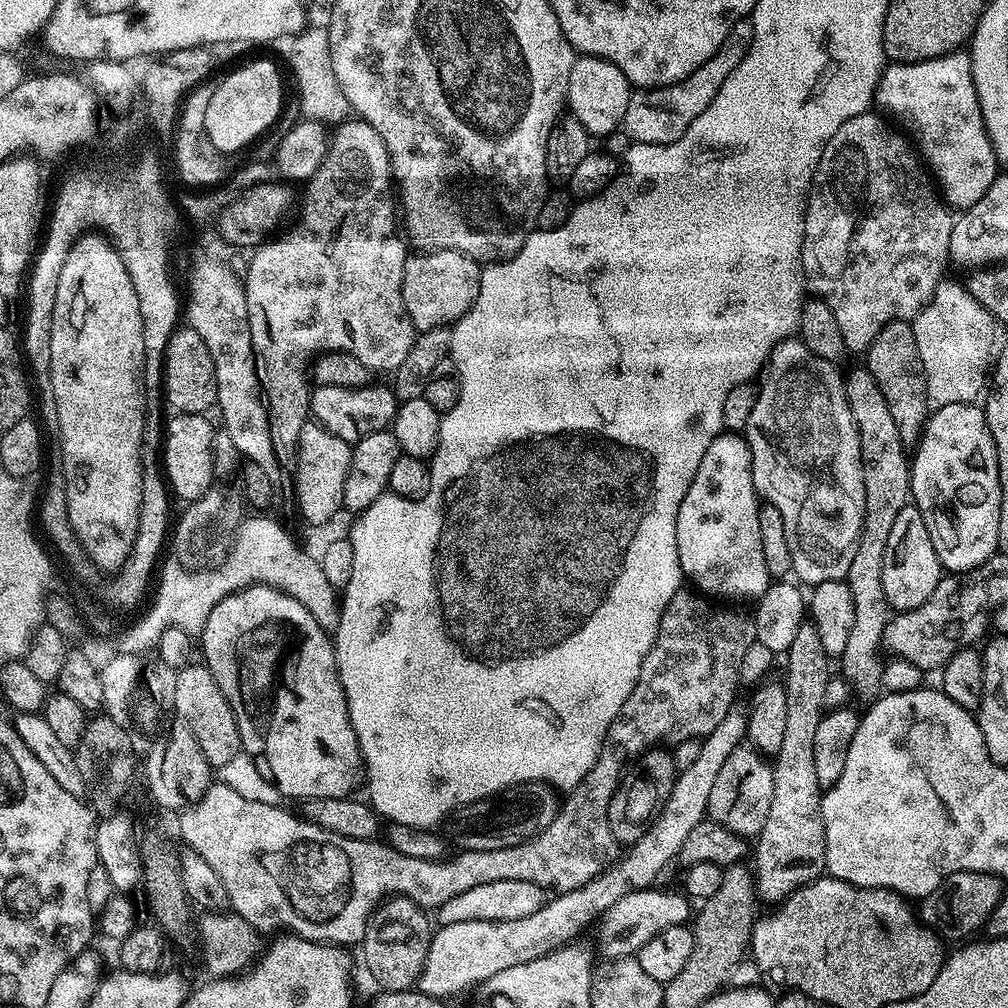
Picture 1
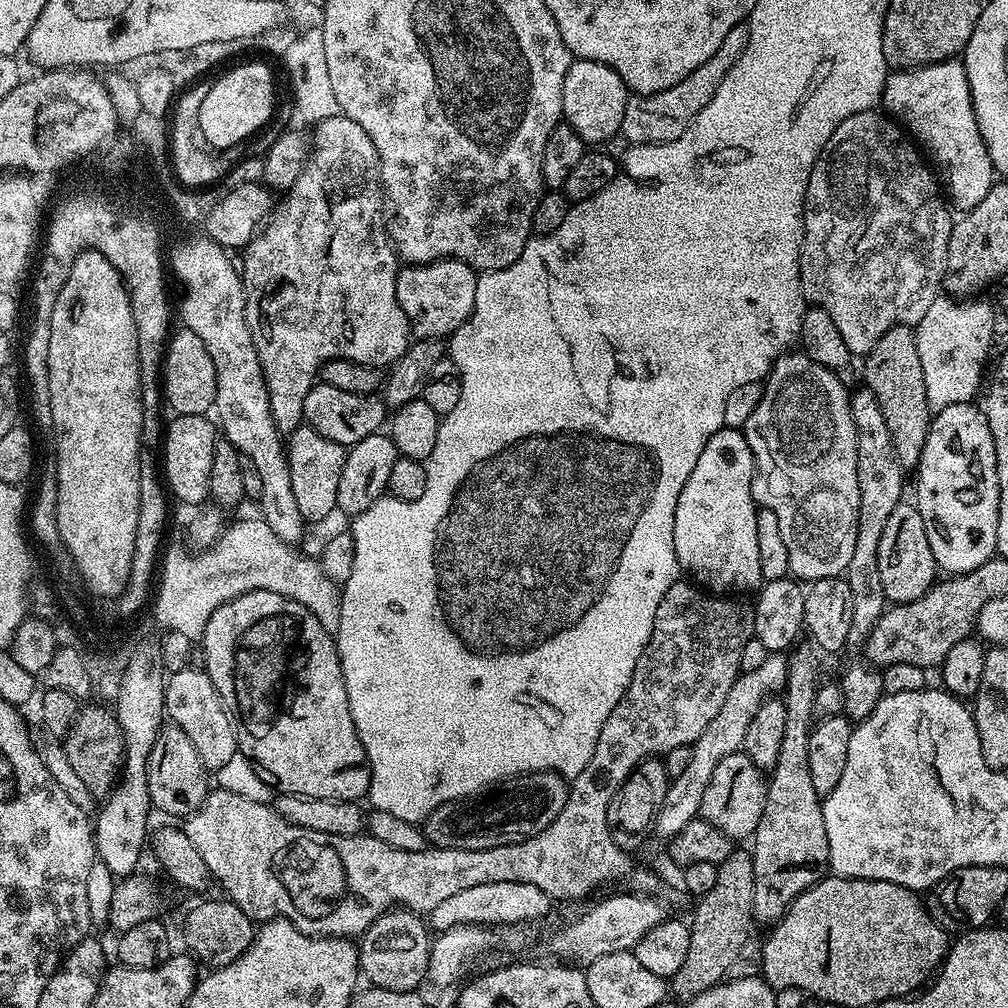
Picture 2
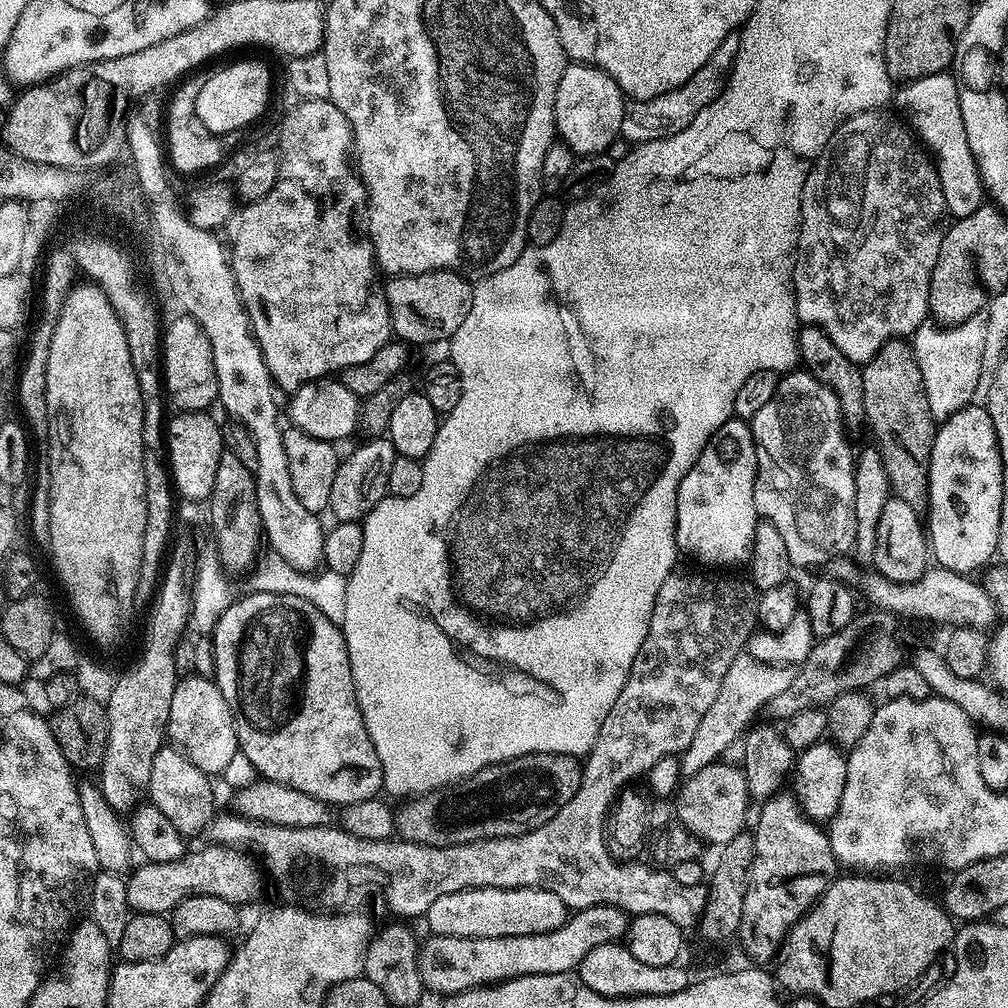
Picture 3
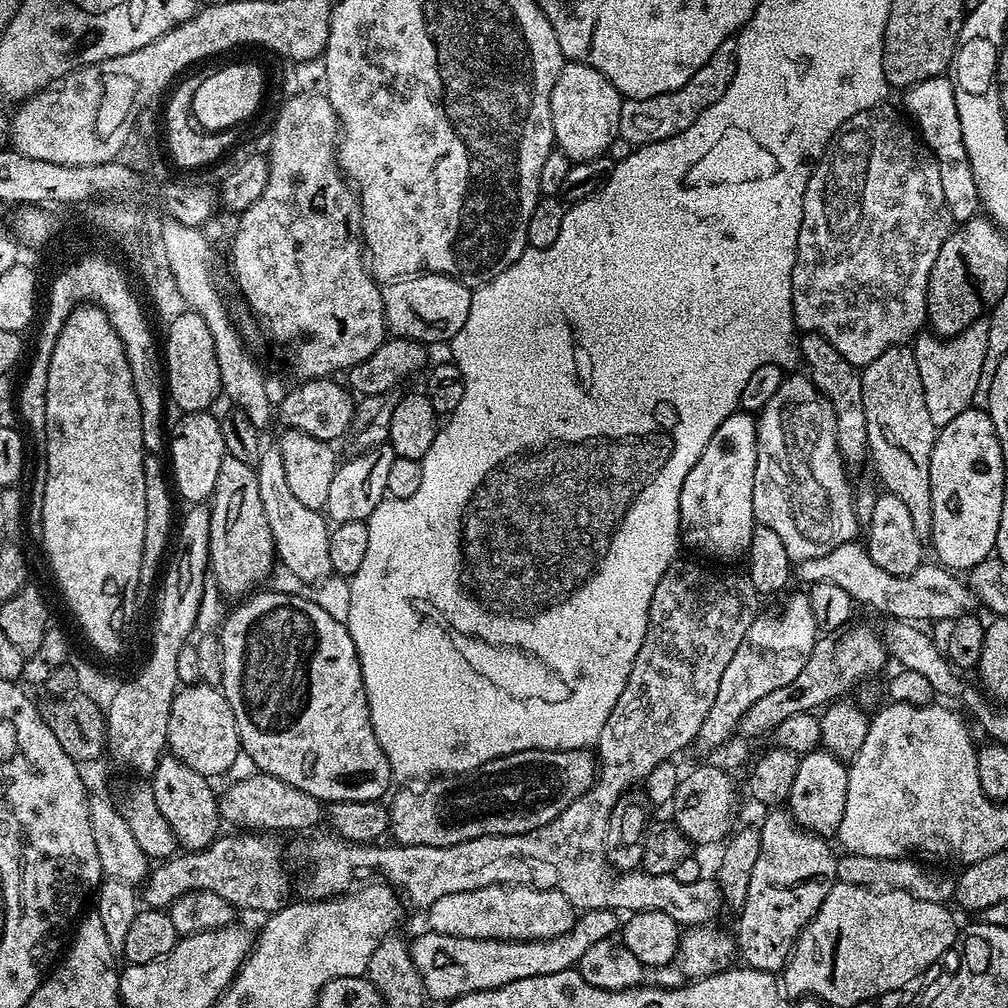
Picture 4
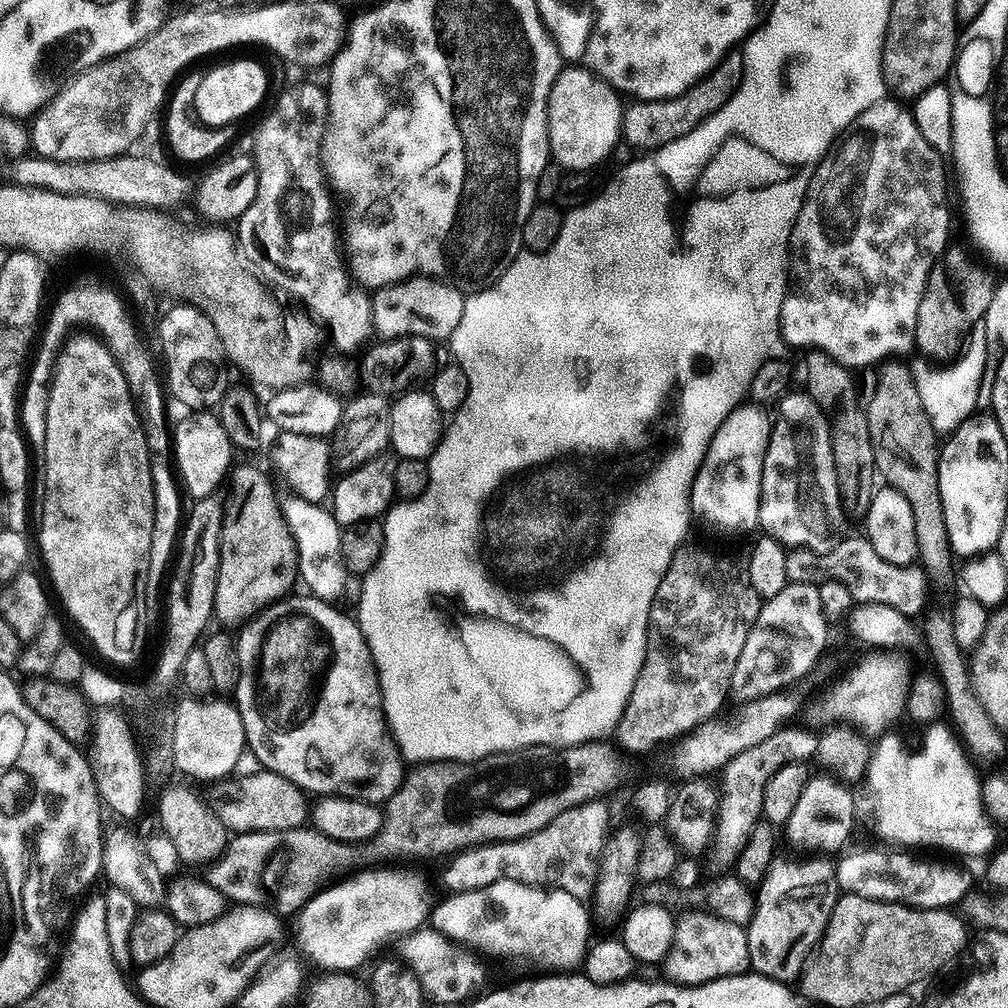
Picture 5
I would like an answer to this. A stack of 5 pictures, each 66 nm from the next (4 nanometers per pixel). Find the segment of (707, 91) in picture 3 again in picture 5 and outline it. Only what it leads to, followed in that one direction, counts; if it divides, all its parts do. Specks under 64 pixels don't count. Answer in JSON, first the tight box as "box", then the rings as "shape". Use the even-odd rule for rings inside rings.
{"box":[622,50,744,150],"shape":[[[740,50],[727,52],[723,58],[705,74],[694,86],[690,86],[682,94],[671,96],[669,100],[637,99],[623,109],[622,138],[637,150],[651,150],[666,146],[666,142],[674,142],[674,138],[682,138],[682,134],[690,134],[694,126],[698,126],[710,114],[714,114],[729,98],[736,93],[742,82],[744,73],[744,53]]]}

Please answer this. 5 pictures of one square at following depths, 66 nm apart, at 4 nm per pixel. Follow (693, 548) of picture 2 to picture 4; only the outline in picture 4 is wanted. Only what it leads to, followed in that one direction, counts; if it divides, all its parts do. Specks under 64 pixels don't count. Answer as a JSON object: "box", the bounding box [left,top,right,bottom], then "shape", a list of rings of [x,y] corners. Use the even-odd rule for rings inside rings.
{"box":[680,410,757,557],"shape":[[[743,410],[733,412],[714,438],[706,442],[702,458],[686,474],[680,499],[681,513],[693,516],[704,527],[704,532],[687,533],[686,540],[705,548],[712,556],[743,557],[750,545],[754,531],[754,482],[756,478],[756,425],[757,421]]]}

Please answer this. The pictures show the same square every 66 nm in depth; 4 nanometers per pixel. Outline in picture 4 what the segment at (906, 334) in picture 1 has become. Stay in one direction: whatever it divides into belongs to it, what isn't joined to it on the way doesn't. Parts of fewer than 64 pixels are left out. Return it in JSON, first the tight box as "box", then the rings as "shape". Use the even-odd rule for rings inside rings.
{"box":[862,346,938,538],"shape":[[[897,346],[882,350],[874,362],[863,365],[862,406],[866,410],[866,434],[871,463],[876,463],[876,472],[880,475],[879,483],[885,484],[893,496],[902,498],[906,510],[914,518],[914,530],[922,538],[933,535],[933,504],[931,486],[931,458],[936,445],[938,425],[930,418],[930,409],[926,406],[926,394],[922,390],[922,374],[918,374],[918,362],[915,351],[908,346]]]}

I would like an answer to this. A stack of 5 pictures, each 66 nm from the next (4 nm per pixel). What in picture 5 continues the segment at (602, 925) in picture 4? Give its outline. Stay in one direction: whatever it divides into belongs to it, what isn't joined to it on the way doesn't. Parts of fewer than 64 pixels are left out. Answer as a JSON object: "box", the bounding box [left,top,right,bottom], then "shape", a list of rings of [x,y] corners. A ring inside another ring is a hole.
{"box":[398,927,485,1004],"shape":[[[434,927],[415,928],[412,932],[399,937],[398,944],[400,944],[399,959],[416,975],[425,997],[431,1003],[432,1000],[436,1004],[456,1004],[459,1000],[467,1001],[477,991],[475,988],[484,978],[483,962],[485,961],[465,948],[463,944],[456,944],[450,938],[443,936]]]}

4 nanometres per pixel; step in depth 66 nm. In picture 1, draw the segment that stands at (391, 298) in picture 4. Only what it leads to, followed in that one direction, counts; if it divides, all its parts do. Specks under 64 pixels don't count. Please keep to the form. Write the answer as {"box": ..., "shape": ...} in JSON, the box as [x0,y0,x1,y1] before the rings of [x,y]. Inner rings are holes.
{"box":[402,248,482,333],"shape":[[[437,248],[420,251],[424,252],[418,253],[417,256],[416,253],[409,255],[402,274],[402,302],[406,306],[406,314],[410,314],[410,322],[416,327],[417,333],[435,328],[447,328],[455,325],[457,320],[461,320],[470,310],[470,306],[474,306],[474,298],[478,298],[482,271],[481,265],[477,261],[458,250]]]}

